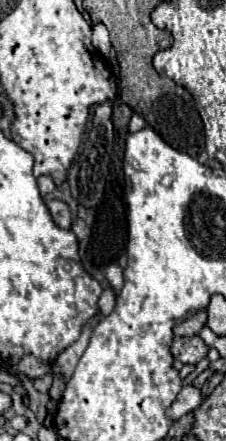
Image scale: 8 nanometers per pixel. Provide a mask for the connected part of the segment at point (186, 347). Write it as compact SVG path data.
M200 336L176 338L172 344L174 358L178 358L184 364L198 364L202 358L206 358L208 350L210 350L210 346Z

